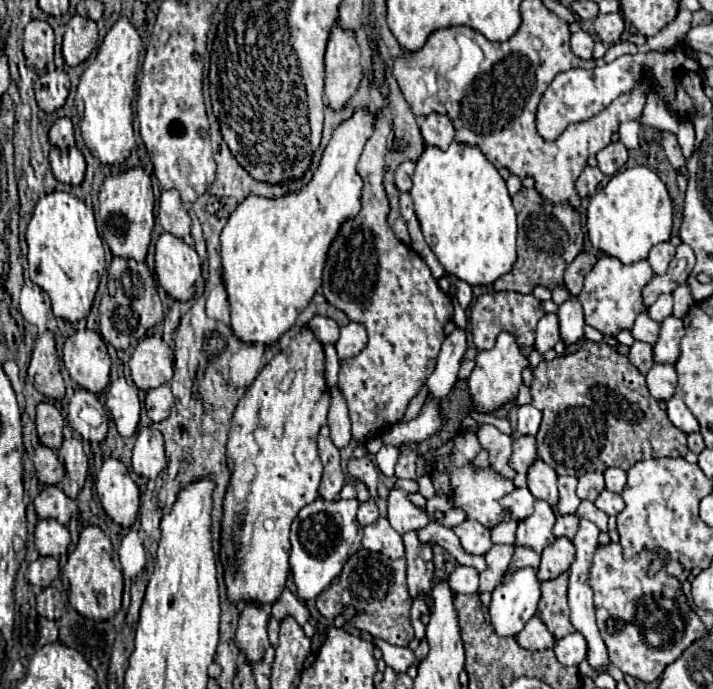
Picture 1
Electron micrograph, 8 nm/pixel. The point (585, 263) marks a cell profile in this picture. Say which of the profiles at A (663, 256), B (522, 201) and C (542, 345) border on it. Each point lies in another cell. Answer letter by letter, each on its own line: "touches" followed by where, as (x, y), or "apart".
A: apart
B: touches (569, 265)
C: apart

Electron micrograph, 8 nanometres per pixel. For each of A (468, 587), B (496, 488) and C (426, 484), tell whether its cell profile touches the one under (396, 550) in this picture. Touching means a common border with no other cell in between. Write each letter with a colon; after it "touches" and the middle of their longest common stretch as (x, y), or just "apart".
A: apart
B: apart
C: apart

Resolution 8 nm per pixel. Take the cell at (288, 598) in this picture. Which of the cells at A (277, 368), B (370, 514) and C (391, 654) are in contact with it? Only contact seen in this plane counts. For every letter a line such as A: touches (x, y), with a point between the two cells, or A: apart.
A: touches (279, 598)
B: apart
C: apart

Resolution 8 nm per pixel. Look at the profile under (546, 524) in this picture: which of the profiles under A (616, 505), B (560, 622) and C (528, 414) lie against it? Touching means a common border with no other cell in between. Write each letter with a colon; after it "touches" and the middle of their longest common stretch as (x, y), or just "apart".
A: apart
B: apart
C: apart

